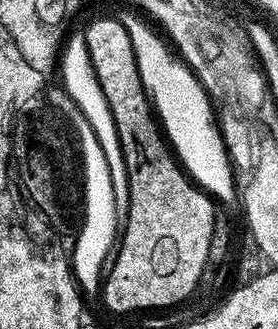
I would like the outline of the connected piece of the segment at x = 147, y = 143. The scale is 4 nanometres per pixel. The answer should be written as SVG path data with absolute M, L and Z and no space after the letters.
M103 16L85 28L83 37L89 46L89 58L93 62L97 82L101 82L101 94L105 94L109 110L113 110L113 122L117 122L117 138L121 138L121 154L125 154L125 170L129 178L129 214L121 232L117 262L101 284L103 304L111 312L136 311L135 313L140 310L167 310L172 306L182 305L179 303L195 287L200 287L203 268L209 258L209 242L217 219L216 205L208 193L192 183L165 139L151 97L143 84L126 23L122 19L110 20Z

